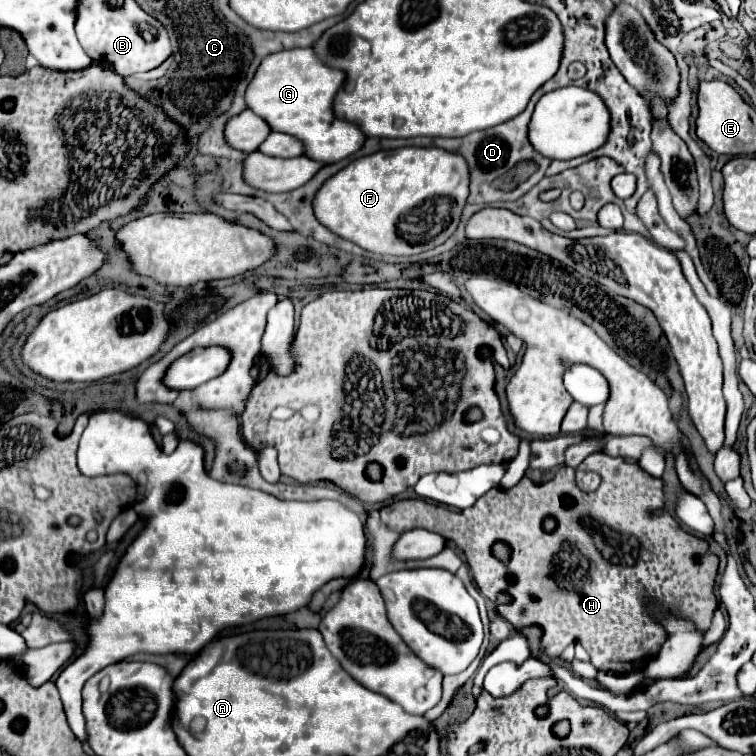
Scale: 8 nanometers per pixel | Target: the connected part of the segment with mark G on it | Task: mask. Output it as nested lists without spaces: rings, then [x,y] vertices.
[[[314,49],[278,51],[260,63],[252,83],[246,89],[246,103],[254,113],[268,119],[272,131],[300,137],[308,149],[308,157],[330,165],[354,155],[366,141],[366,135],[356,123],[338,119],[332,109],[334,97],[344,79],[346,73],[328,67],[322,59],[318,59]]]

